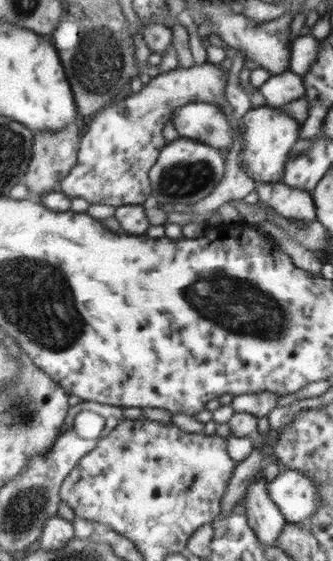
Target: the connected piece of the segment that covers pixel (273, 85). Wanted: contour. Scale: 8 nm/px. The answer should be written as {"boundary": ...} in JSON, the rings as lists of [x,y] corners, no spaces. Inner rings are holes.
{"boundary":[[[287,71],[271,76],[260,86],[259,92],[265,97],[268,106],[279,107],[303,98],[307,94],[307,88],[302,76]]]}

